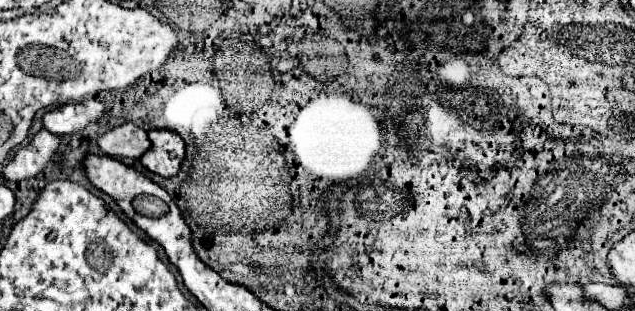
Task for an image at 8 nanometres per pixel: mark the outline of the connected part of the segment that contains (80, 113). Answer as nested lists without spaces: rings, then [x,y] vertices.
[[[97,99],[87,103],[69,103],[43,115],[43,127],[57,135],[71,135],[85,129],[105,113],[105,105]]]

